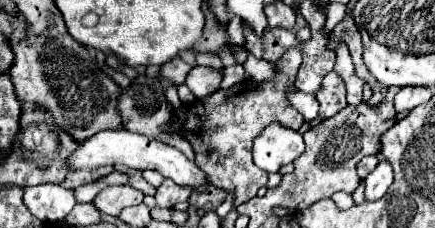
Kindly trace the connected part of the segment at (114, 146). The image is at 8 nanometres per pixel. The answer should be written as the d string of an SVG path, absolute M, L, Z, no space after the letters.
M127 130L97 132L95 136L81 142L79 148L67 158L65 164L67 164L69 170L95 170L95 168L109 166L109 164L111 166L123 164L123 166L129 166L129 168L135 168L135 170L157 170L165 178L171 178L173 182L183 184L183 186L191 186L193 190L203 188L207 184L207 178L197 168L197 164L187 160L177 148L173 148L173 146L161 142L161 140L151 140L147 136L133 134L133 132L127 132Z

